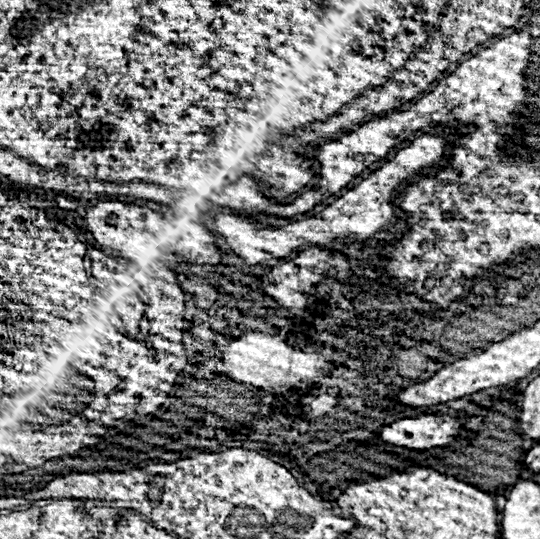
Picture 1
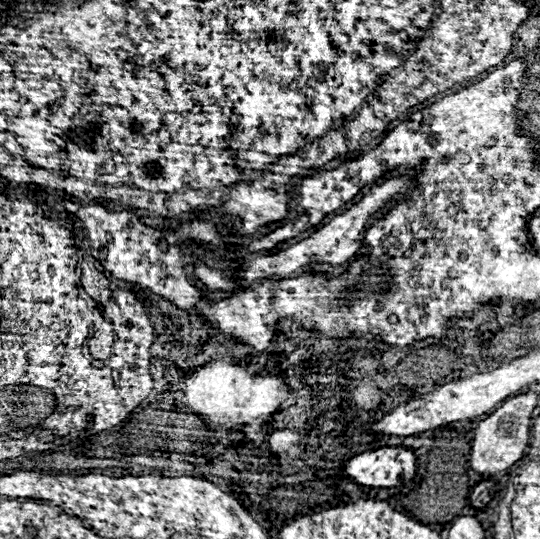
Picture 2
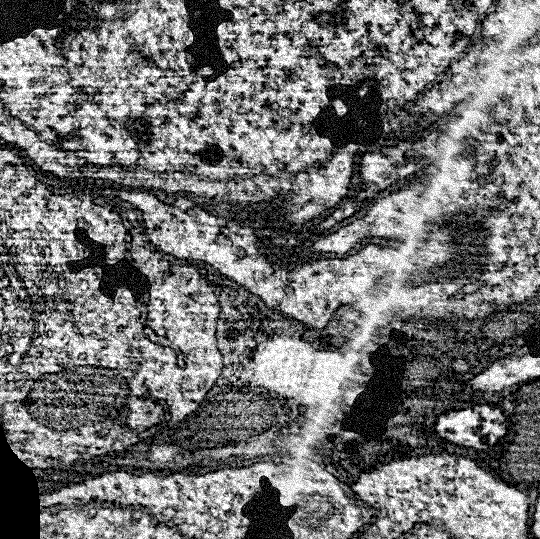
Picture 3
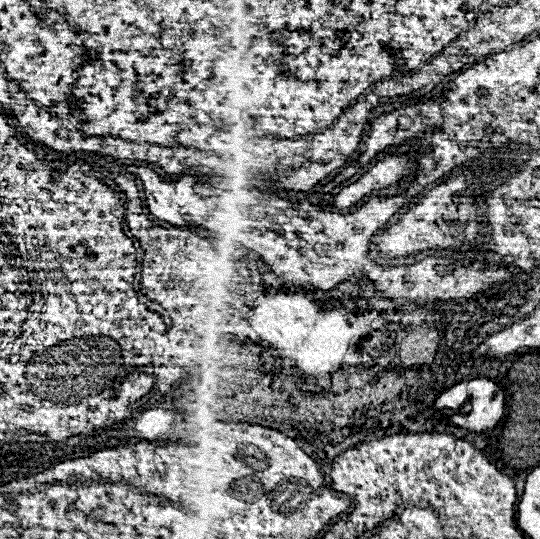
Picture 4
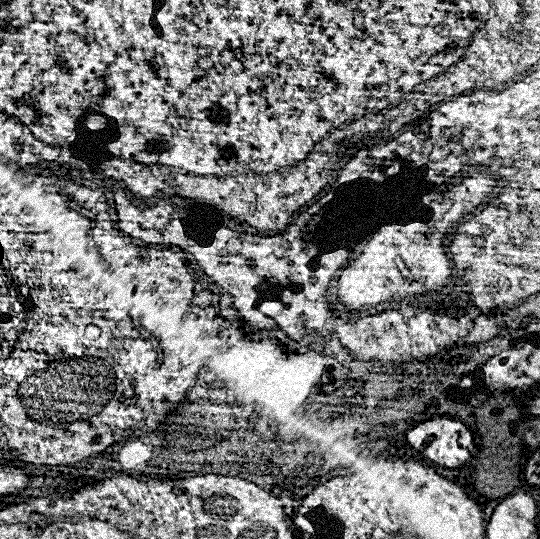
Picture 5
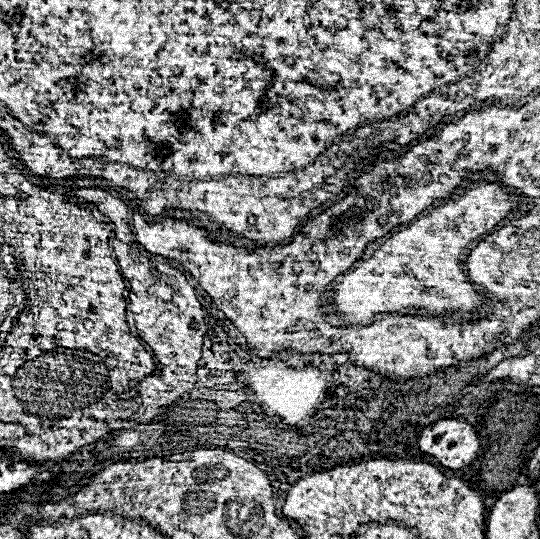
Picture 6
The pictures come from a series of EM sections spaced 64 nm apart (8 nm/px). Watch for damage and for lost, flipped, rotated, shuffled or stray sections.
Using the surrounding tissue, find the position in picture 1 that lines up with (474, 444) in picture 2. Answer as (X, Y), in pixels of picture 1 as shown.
(528, 405)

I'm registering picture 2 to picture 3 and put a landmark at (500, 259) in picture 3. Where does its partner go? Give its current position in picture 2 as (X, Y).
(424, 292)

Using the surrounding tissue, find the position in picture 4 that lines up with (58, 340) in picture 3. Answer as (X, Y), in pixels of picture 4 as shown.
(54, 312)

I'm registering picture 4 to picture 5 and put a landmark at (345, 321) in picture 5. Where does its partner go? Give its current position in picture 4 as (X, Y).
(379, 278)

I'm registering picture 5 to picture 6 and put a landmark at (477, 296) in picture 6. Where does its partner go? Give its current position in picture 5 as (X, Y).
(467, 284)

